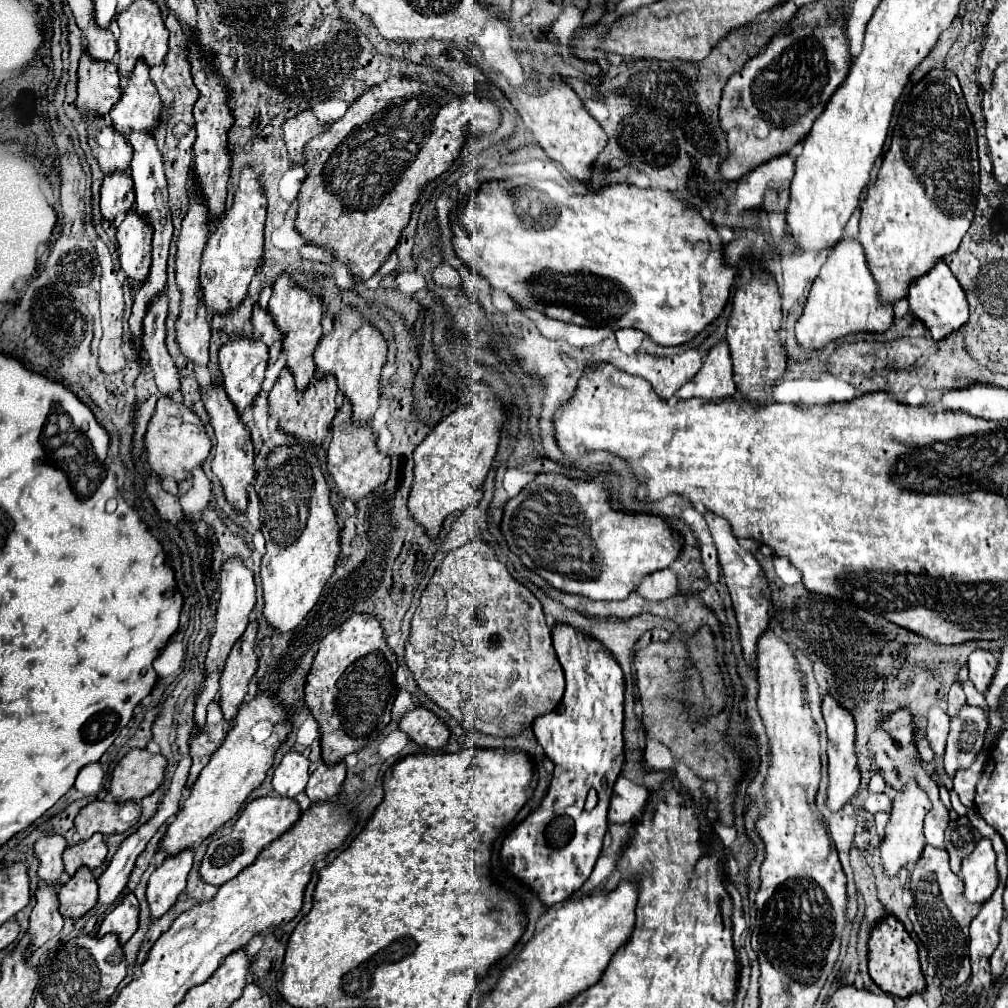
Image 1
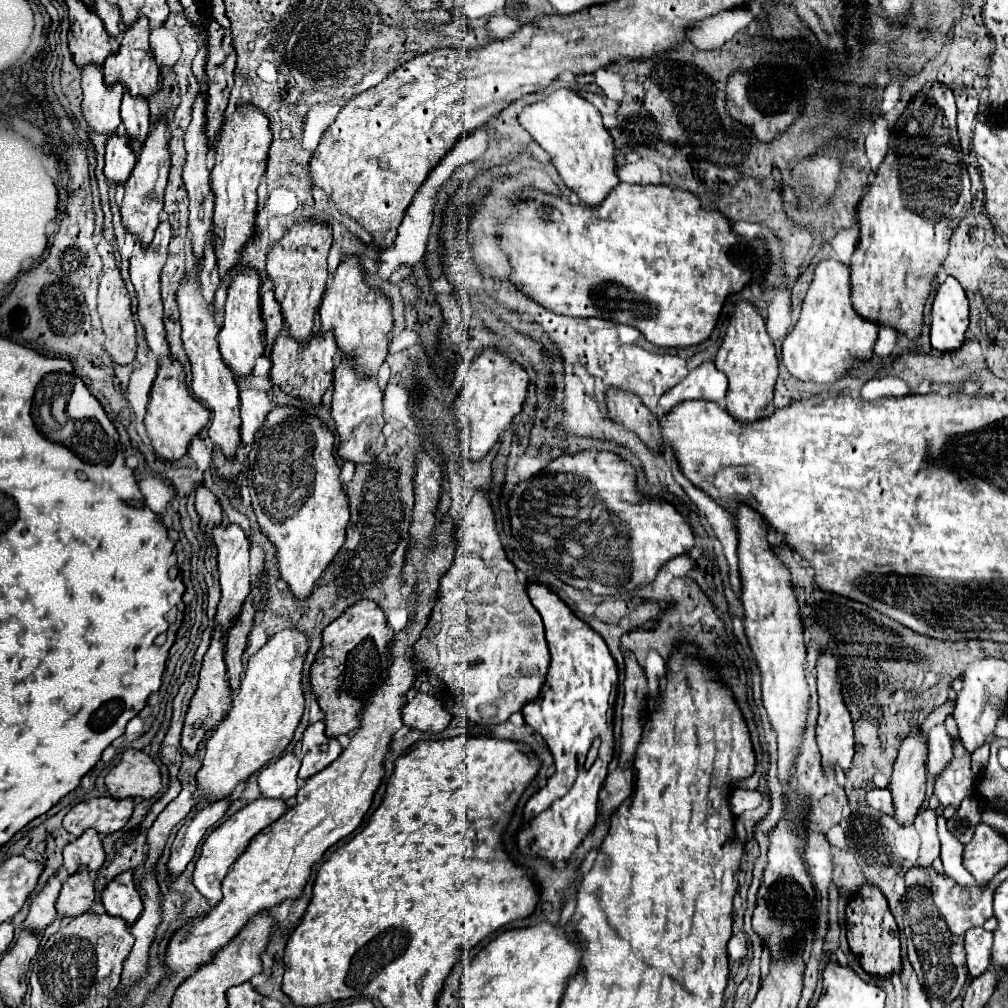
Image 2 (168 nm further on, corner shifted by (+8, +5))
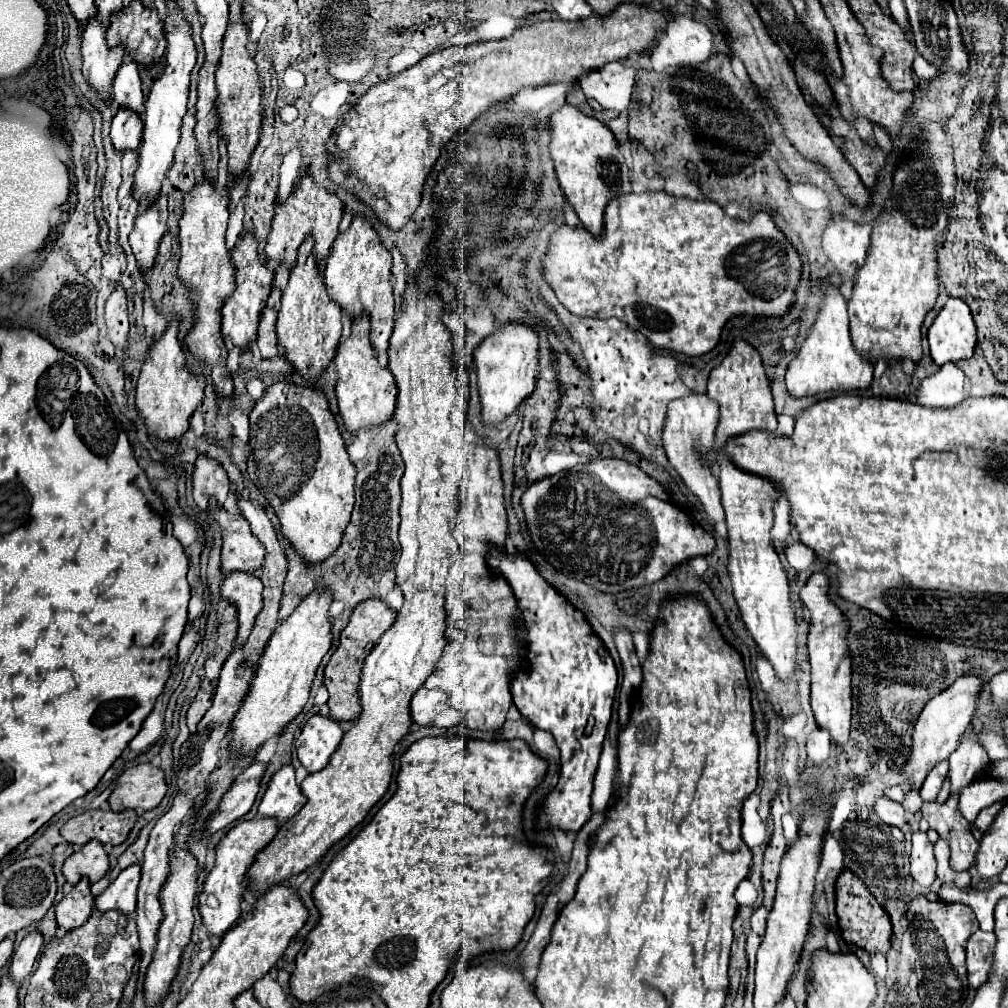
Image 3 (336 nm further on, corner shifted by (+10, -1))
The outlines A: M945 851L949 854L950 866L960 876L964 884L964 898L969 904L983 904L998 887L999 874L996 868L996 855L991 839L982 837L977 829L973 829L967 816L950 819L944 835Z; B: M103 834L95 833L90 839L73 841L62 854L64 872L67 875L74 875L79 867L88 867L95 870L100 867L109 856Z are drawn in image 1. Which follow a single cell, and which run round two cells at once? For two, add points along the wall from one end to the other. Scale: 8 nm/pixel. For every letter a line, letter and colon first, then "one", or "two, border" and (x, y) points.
A: two, border (982, 837), (959, 864), (959, 874)
B: one

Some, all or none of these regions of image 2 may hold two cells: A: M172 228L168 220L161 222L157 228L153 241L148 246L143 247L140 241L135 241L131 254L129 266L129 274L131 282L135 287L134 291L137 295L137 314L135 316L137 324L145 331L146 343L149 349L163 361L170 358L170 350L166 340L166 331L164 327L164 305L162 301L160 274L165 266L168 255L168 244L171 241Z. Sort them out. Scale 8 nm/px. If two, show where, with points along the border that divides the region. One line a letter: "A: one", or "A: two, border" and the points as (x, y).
A: one

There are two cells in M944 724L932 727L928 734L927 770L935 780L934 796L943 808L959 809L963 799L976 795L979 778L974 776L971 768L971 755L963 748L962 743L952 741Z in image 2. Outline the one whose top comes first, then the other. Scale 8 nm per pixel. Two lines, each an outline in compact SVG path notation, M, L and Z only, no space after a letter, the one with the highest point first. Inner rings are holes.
M944 724L932 727L928 734L927 770L933 778L940 775L952 762L952 741Z
M957 741L952 747L952 762L936 777L934 796L943 808L959 809L963 799L976 795L979 778L974 776L971 755Z

